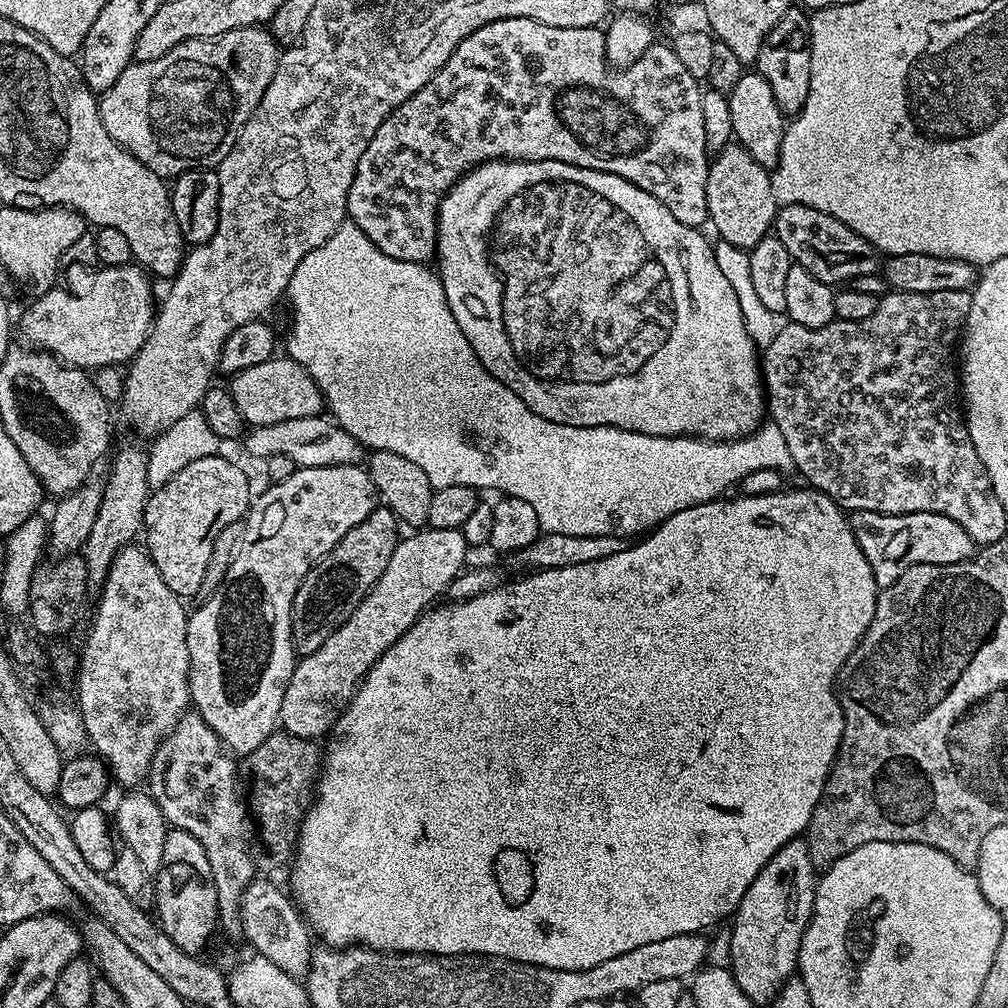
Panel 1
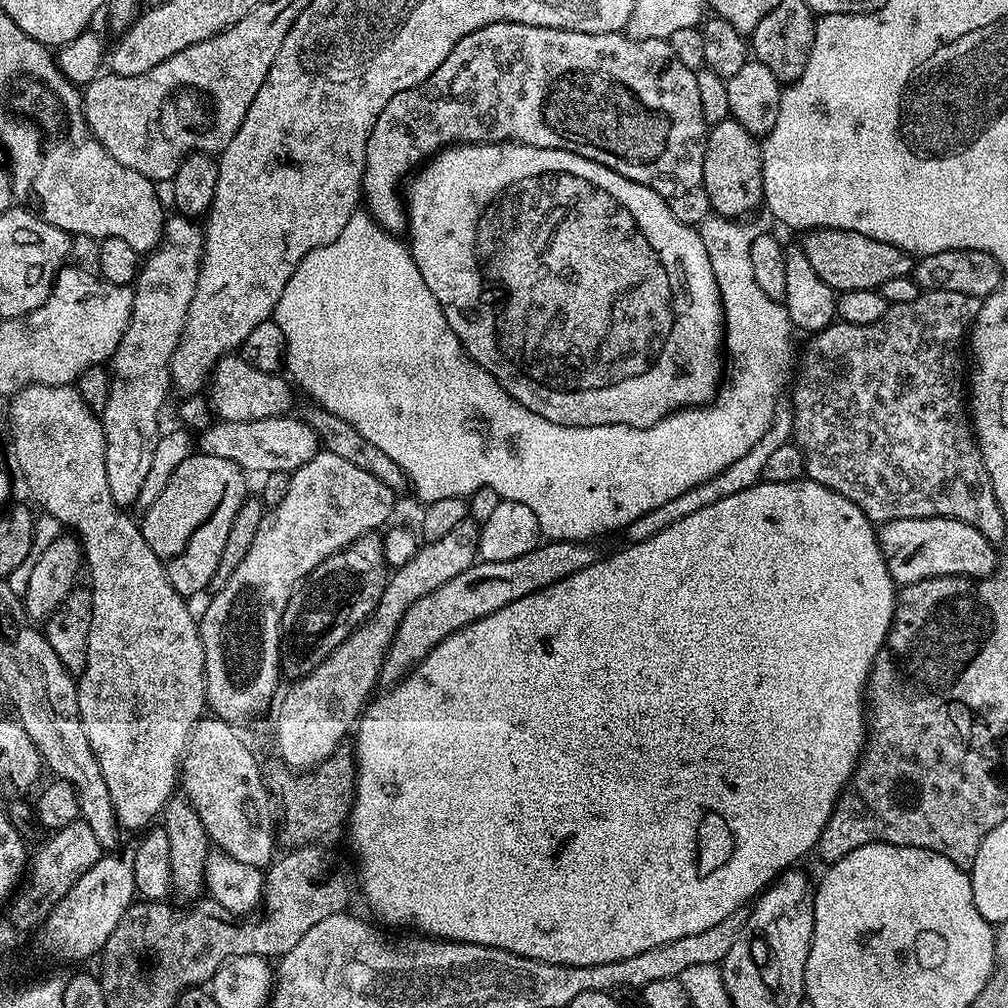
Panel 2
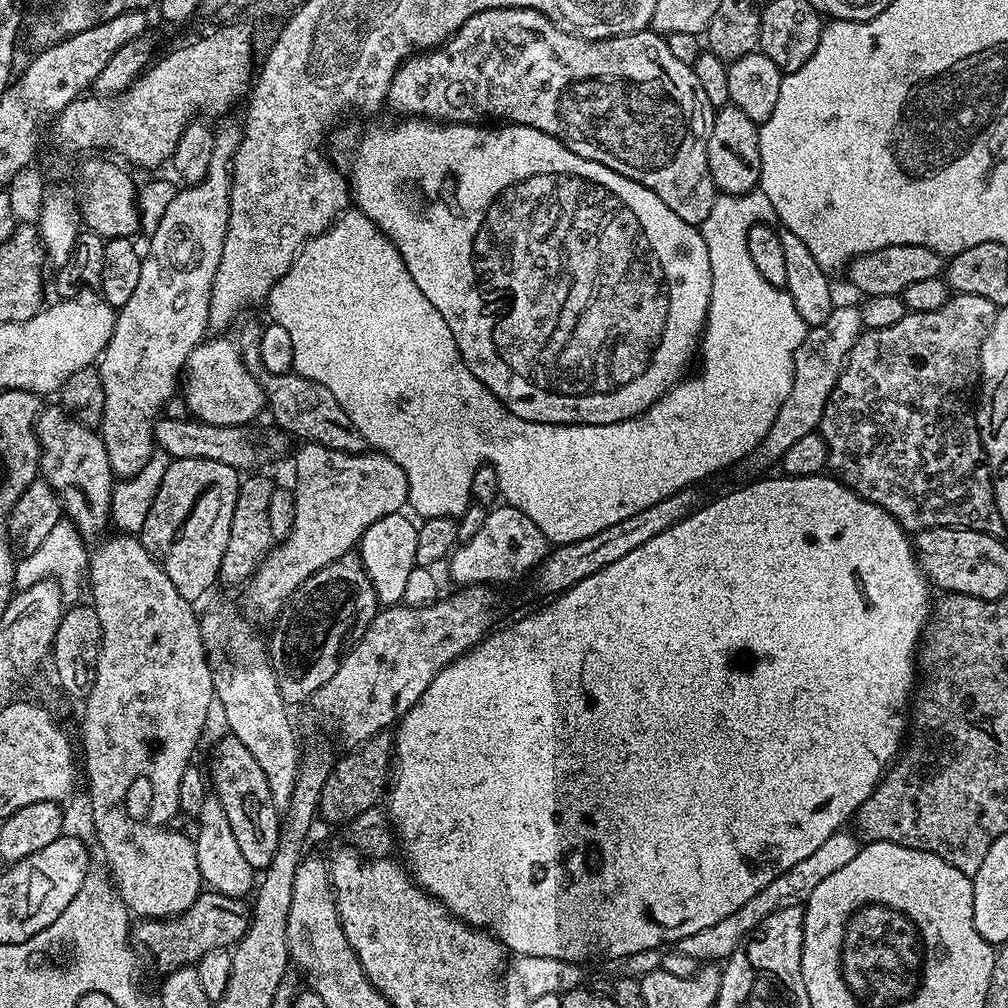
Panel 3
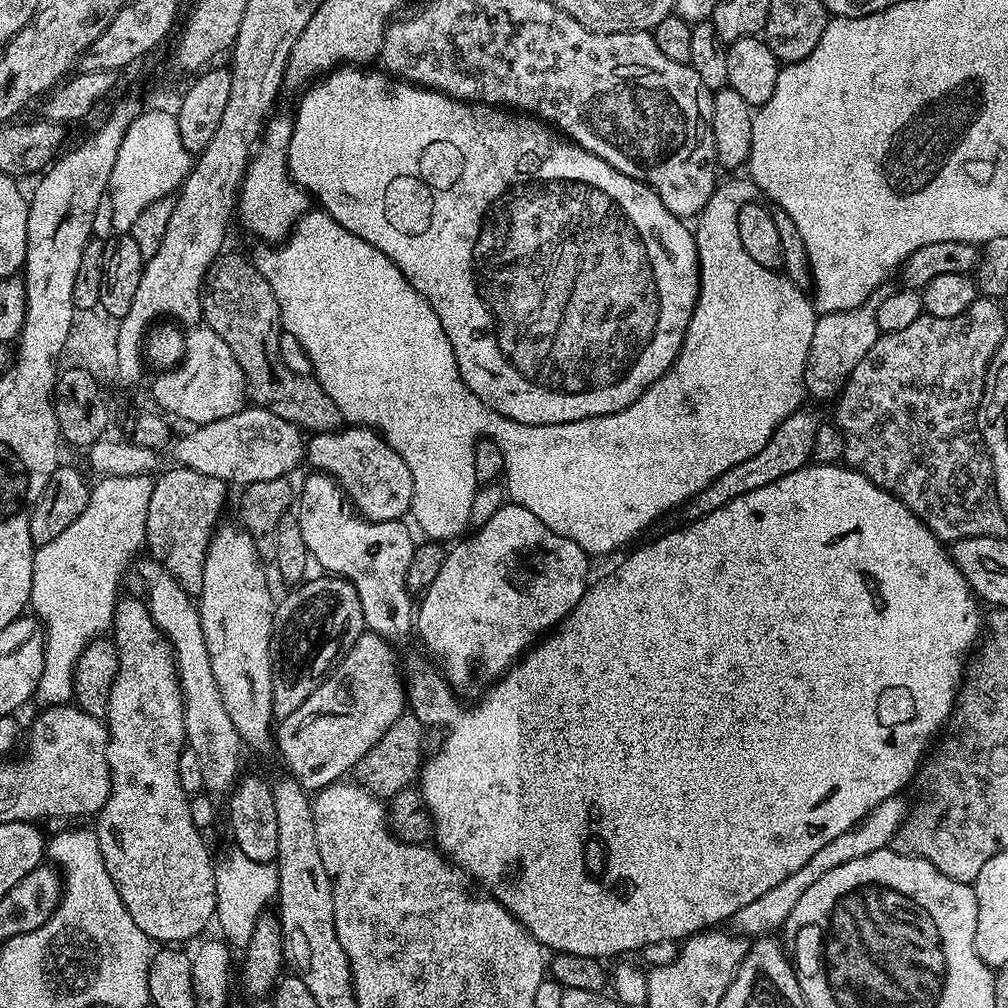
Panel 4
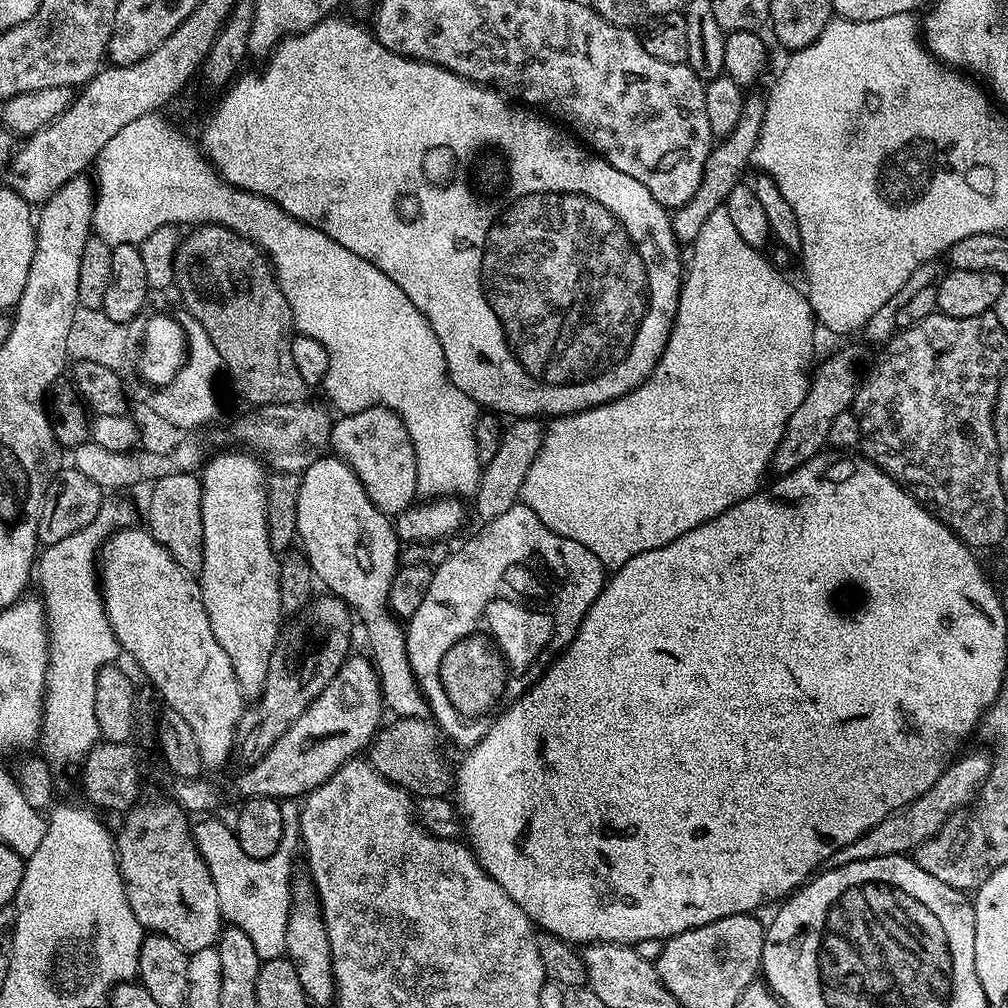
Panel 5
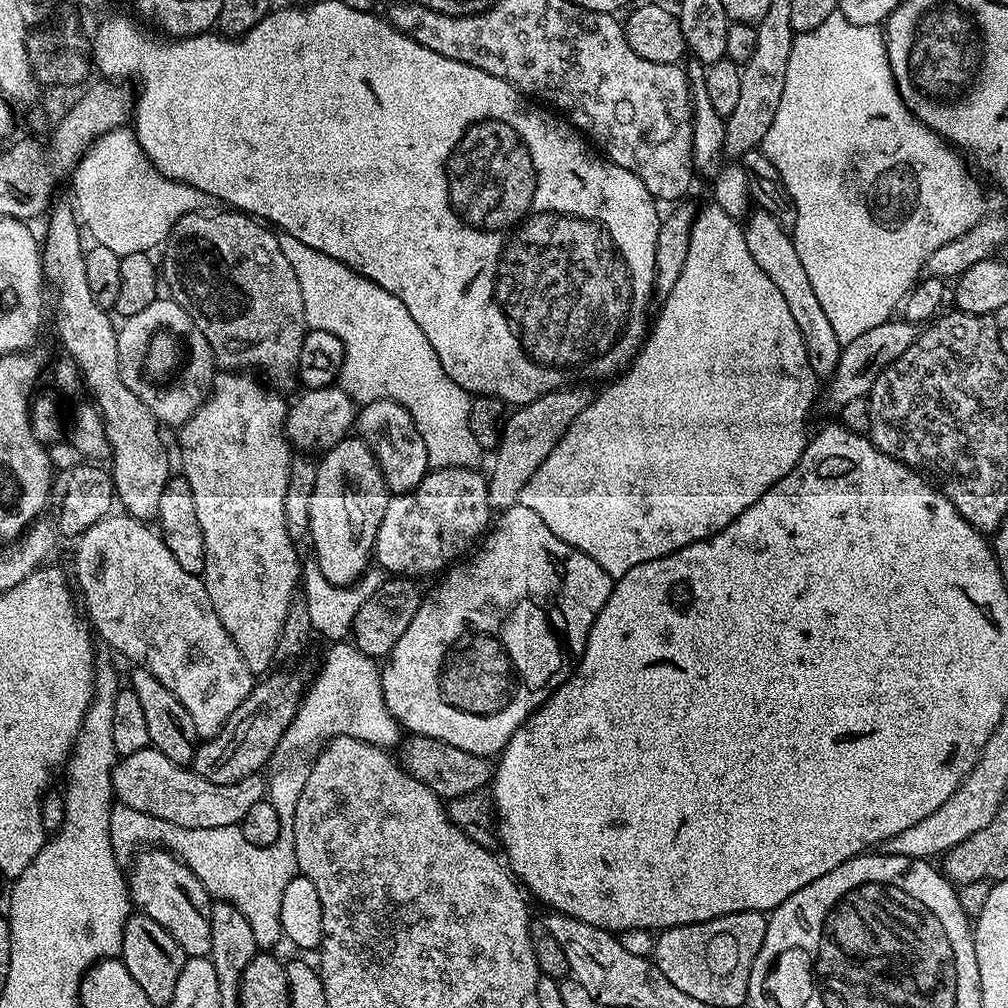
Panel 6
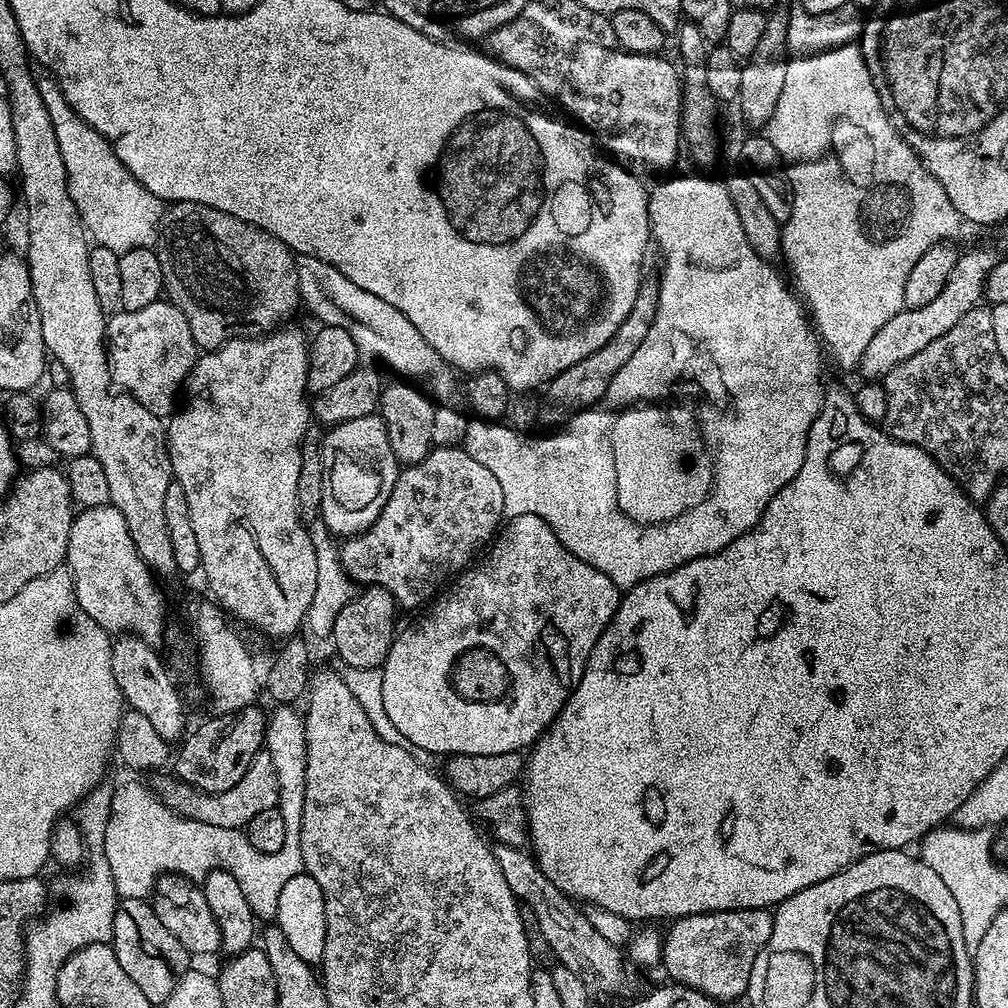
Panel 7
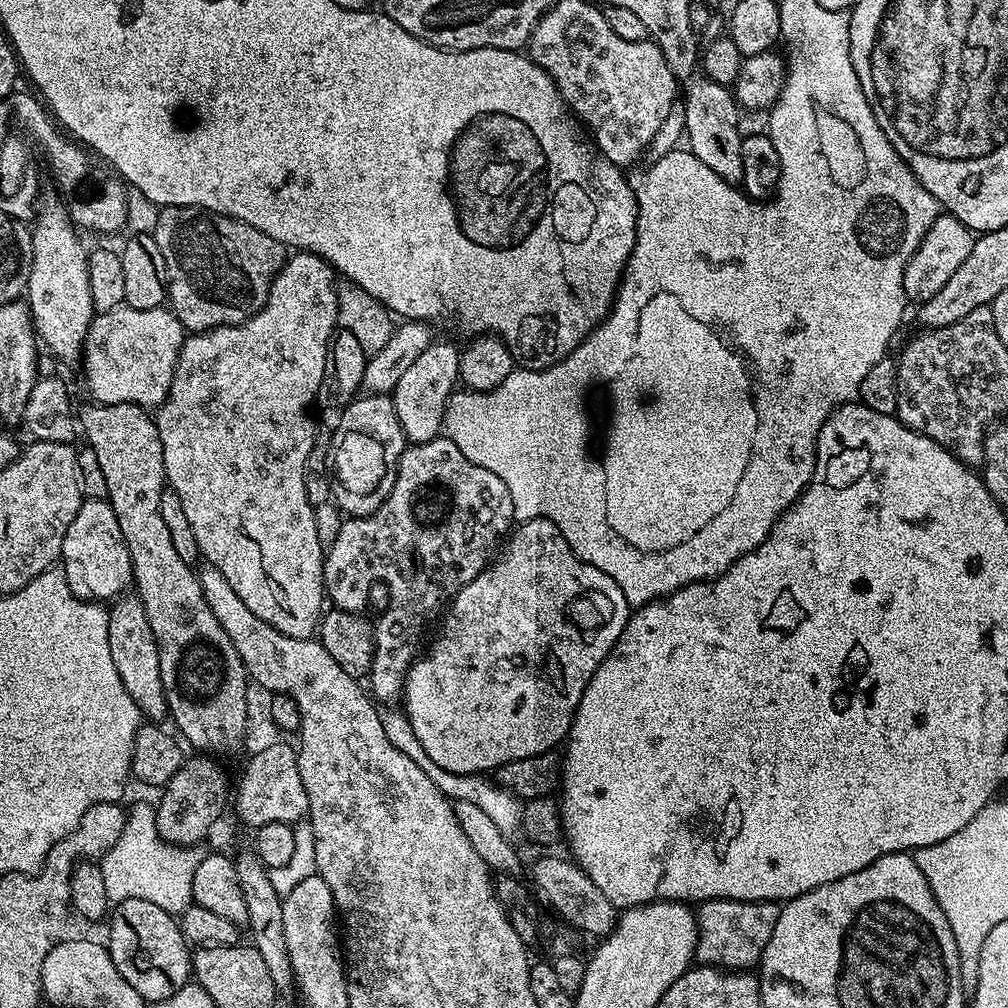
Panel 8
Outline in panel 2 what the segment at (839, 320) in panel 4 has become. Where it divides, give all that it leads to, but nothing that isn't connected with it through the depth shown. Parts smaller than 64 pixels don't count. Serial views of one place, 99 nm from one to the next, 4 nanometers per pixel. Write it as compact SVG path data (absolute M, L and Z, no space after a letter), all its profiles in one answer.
M782 398L778 401L774 410L774 418L771 419L770 429L766 430L766 434L762 436L742 456L738 461L731 463L726 470L712 476L704 483L700 483L696 487L692 487L688 491L684 491L677 498L672 498L662 506L658 506L656 510L648 511L642 518L638 518L634 523L628 524L624 530L624 535L629 543L645 541L646 538L653 537L654 534L661 533L668 526L672 526L681 518L686 518L689 514L694 514L697 510L705 509L706 506L713 505L714 502L720 501L724 497L729 497L730 494L740 493L744 489L749 489L750 486L761 481L762 469L766 466L767 459L774 454L778 447L787 444L791 441L793 430L793 412L791 401Z

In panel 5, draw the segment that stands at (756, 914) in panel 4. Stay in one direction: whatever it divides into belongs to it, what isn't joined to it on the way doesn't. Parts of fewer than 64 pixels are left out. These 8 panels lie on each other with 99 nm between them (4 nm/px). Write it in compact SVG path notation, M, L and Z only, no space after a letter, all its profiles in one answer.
M987 751L963 756L953 759L938 782L934 782L934 786L930 786L930 790L926 790L926 794L919 796L913 804L893 812L882 822L878 822L878 826L838 849L832 856L831 863L849 864L883 856L902 856L911 853L919 844L925 844L948 821L949 816L967 809L977 799L980 788L988 777L988 771L992 769L992 758Z

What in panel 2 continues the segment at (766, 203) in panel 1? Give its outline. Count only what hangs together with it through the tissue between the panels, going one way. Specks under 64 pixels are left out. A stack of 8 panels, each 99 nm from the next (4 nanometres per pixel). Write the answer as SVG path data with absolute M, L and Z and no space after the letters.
M731 118L711 125L702 162L702 178L709 209L715 215L748 216L764 200L764 153L757 137Z

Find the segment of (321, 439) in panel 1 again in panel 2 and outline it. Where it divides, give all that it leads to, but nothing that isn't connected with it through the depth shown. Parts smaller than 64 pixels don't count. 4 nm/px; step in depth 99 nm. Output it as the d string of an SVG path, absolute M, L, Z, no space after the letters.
M285 414L242 422L217 419L206 431L199 433L199 451L214 458L226 458L248 474L265 474L272 471L297 472L299 468L306 466L306 462L310 462L310 458L314 458L316 452L321 451L321 446L318 434L314 434L311 426L302 418L296 417L295 420L294 417L295 415Z

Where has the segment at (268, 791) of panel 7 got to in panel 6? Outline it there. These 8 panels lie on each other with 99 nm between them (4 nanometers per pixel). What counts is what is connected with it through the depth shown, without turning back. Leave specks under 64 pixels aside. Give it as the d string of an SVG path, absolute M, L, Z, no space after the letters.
M151 746L138 750L138 754L123 757L112 772L112 791L119 803L130 806L134 810L142 810L142 814L150 814L154 818L162 818L166 822L174 822L174 826L182 826L190 830L210 830L213 826L230 826L235 829L242 818L246 818L250 806L254 802L265 799L266 780L263 775L247 776L233 784L219 784L202 778L192 771L191 767L175 764L156 748Z

